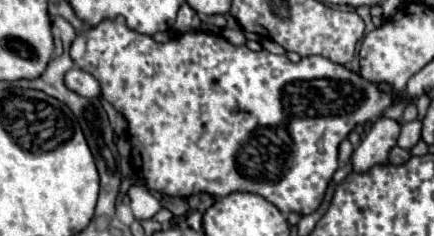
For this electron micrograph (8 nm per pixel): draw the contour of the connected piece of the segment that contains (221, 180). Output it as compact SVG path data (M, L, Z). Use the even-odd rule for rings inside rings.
M121 17L109 21L101 21L97 27L87 27L81 31L73 45L71 45L71 59L75 65L87 73L91 73L99 85L101 85L101 95L127 119L127 131L129 131L129 141L131 141L131 157L133 157L133 167L135 171L145 179L145 185L153 191L159 191L169 197L189 197L191 193L209 193L213 197L225 197L233 191L247 191L247 193L257 193L265 197L269 203L273 203L283 215L289 215L291 211L297 211L301 215L309 215L317 211L317 207L323 201L325 189L337 171L337 147L339 143L349 135L355 125L363 125L365 121L377 121L381 113L393 103L391 93L381 93L373 83L365 81L361 75L349 71L343 65L337 65L321 55L313 57L303 57L299 63L291 63L285 55L273 55L269 51L255 53L249 47L235 47L231 45L225 37L215 35L215 33L203 33L203 31L191 31L185 35L179 35L167 43L157 43L147 35L141 35L137 31L131 31Z

